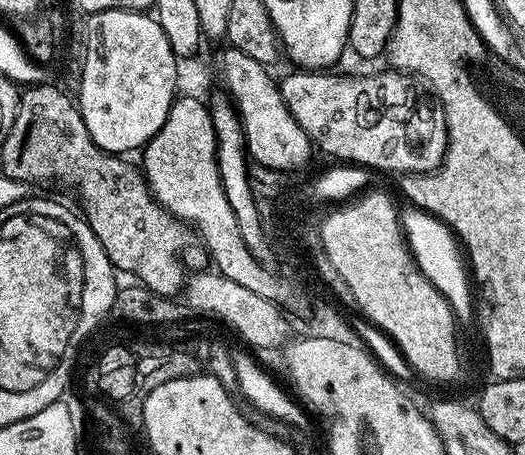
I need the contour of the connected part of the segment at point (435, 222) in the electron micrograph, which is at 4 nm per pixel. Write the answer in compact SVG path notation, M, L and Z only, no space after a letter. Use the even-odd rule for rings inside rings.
M413 205L407 206L407 208L406 211L401 212L401 226L405 231L405 238L416 260L416 265L422 271L424 277L447 299L457 322L461 326L468 324L474 317L472 307L472 301L474 305L474 295L470 275L456 235L442 220L431 213Z

